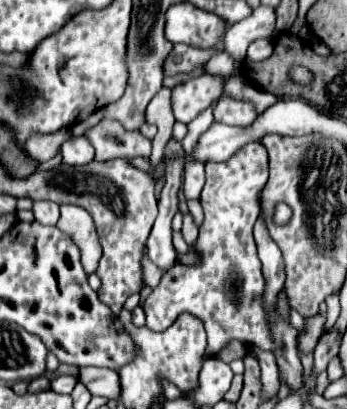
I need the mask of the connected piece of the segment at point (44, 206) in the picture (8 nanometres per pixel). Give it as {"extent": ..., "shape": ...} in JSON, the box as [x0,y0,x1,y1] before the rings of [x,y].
{"extent":[33,200,59,226],"shape":[[[39,200],[39,202],[33,202],[33,214],[39,224],[55,226],[59,220],[59,206],[49,200]]]}

